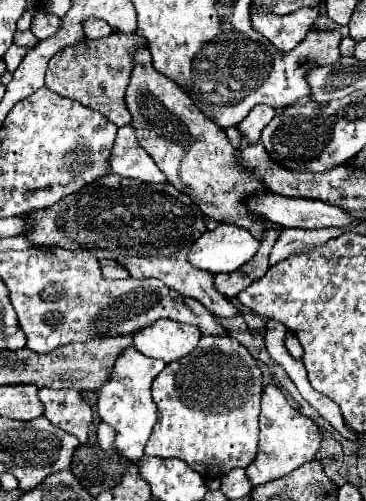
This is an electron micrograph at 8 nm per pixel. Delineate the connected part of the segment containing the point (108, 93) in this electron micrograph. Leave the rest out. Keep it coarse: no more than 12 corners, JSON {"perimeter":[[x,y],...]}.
{"perimeter":[[137,34],[63,48],[49,60],[45,86],[131,122],[125,88]]}

